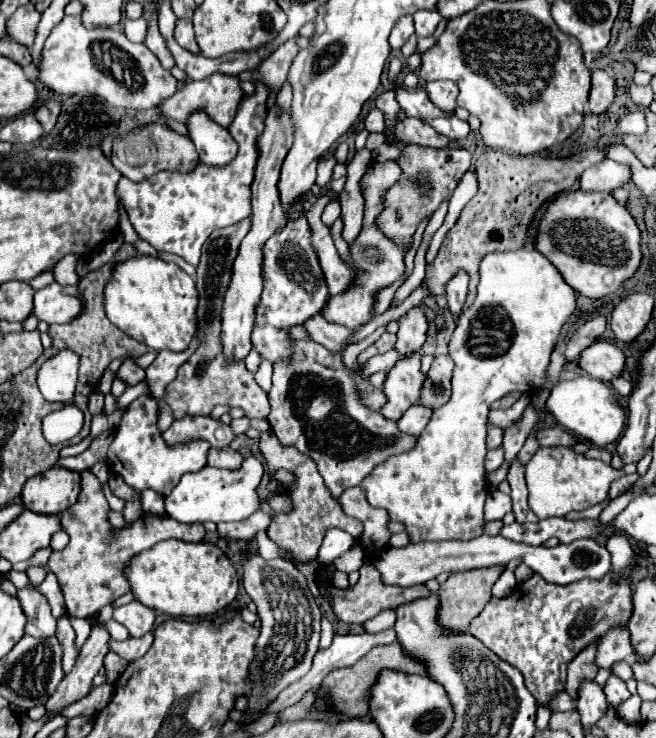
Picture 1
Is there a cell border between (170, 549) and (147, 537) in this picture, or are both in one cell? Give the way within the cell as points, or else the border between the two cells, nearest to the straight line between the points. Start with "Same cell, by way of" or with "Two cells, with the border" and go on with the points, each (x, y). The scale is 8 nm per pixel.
Two cells, with the border (123, 569), (130, 558), (152, 548), (158, 542), (176, 539), (189, 543), (198, 543), (206, 539)

